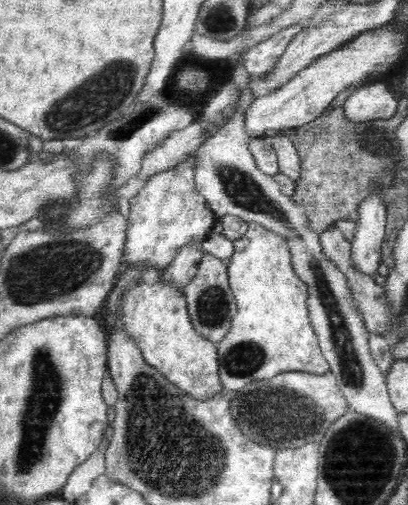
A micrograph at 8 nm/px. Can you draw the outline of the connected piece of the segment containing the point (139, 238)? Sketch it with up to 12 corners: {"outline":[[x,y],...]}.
{"outline":[[195,153],[130,199],[121,268],[163,271],[219,218],[198,193]]}

